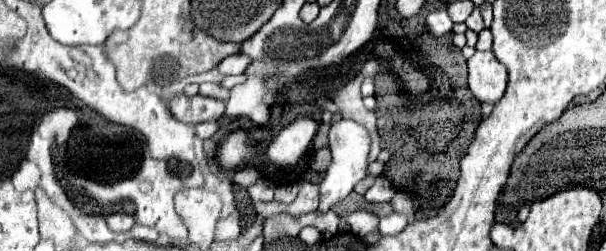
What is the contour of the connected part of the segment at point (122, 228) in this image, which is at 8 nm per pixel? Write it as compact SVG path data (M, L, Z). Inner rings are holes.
M114 213L114 215L108 215L106 217L106 223L112 231L118 231L118 233L126 233L132 229L134 225L134 217L132 215L126 215L126 213Z

